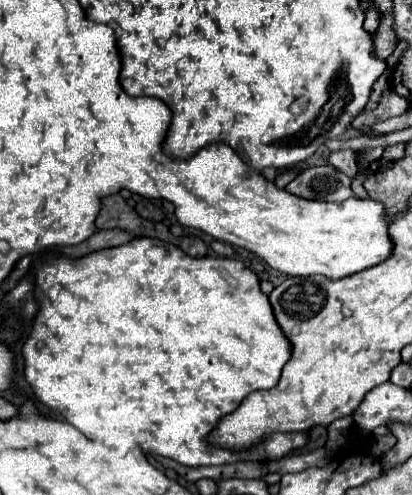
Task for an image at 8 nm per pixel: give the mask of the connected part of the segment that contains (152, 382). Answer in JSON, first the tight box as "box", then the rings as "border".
{"box":[21,238,307,466],"border":[[[135,238],[129,244],[103,248],[75,260],[57,256],[57,254],[47,254],[45,258],[39,258],[33,264],[33,276],[35,276],[35,300],[39,304],[39,312],[33,320],[33,328],[27,334],[23,350],[21,350],[25,358],[25,380],[29,382],[35,396],[43,404],[57,410],[65,418],[65,422],[79,428],[87,438],[103,440],[103,438],[129,434],[135,438],[143,454],[159,454],[183,466],[217,466],[217,464],[229,464],[237,460],[279,460],[289,450],[305,446],[307,434],[271,434],[257,448],[249,452],[239,452],[239,454],[205,444],[205,438],[215,428],[219,418],[233,412],[249,392],[273,388],[279,380],[283,364],[289,360],[291,348],[289,348],[289,342],[285,342],[285,336],[281,336],[281,328],[277,328],[277,322],[273,320],[269,298],[259,290],[257,274],[251,272],[243,262],[219,256],[193,258],[185,254],[181,248],[173,244],[169,248],[169,244],[157,238]]]}

